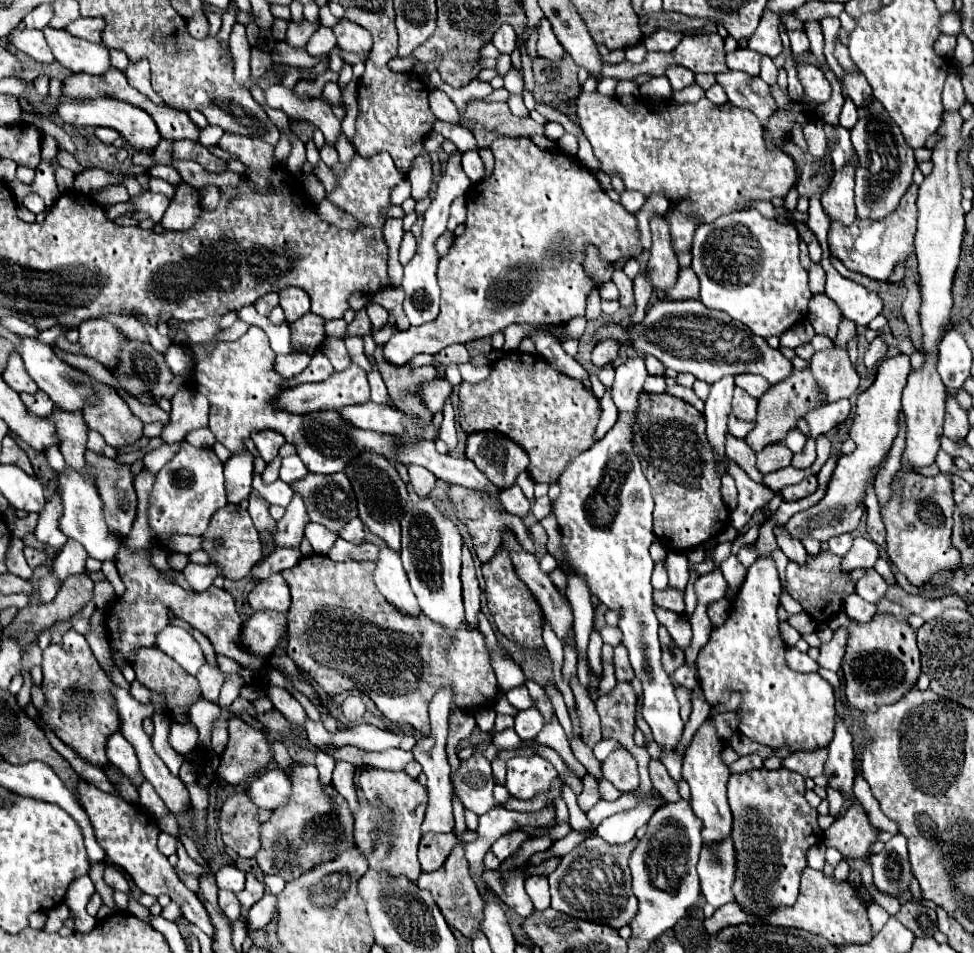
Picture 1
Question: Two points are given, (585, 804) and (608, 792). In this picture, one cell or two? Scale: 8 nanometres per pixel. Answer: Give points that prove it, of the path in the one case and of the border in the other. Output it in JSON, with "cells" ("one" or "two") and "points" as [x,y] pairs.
{"cells":"two","points":[[598,778],[598,789],[602,800]]}

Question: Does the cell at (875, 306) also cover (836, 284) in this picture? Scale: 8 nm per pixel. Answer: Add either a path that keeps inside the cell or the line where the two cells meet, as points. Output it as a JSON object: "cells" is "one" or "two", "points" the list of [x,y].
{"cells":"one","points":[[863,298]]}

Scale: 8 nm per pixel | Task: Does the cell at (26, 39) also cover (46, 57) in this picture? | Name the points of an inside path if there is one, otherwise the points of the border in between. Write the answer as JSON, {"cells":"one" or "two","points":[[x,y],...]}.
{"cells":"one","points":[[34,51]]}

